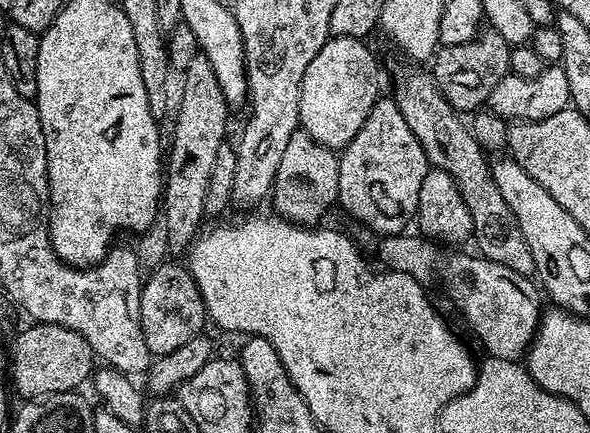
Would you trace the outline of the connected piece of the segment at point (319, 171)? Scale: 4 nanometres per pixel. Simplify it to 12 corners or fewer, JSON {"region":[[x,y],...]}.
{"region":[[302,128],[281,156],[274,213],[304,228],[338,203],[339,154]]}

